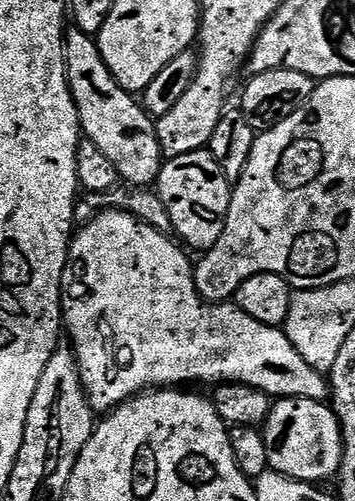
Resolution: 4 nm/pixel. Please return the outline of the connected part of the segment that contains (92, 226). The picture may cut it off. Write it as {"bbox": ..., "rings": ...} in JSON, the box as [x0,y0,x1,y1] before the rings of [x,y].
{"bbox":[63,209,329,413],"rings":[[[104,209],[100,210],[96,214],[94,219],[91,219],[88,223],[82,224],[74,232],[71,241],[71,252],[67,254],[67,271],[63,274],[63,322],[65,324],[66,334],[69,336],[71,334],[71,339],[75,344],[73,344],[73,350],[75,353],[75,359],[79,362],[79,376],[83,382],[83,392],[86,393],[88,401],[91,403],[91,410],[95,413],[110,413],[119,407],[121,404],[126,403],[127,400],[135,398],[136,395],[142,395],[145,391],[150,391],[152,389],[179,389],[184,385],[195,385],[191,383],[211,383],[210,385],[222,385],[225,383],[244,383],[249,385],[253,389],[261,389],[266,395],[272,397],[278,397],[281,399],[317,399],[320,401],[326,400],[329,395],[329,379],[324,372],[313,369],[313,365],[309,365],[309,361],[305,361],[305,357],[301,357],[301,353],[297,353],[297,349],[293,349],[293,341],[289,341],[286,330],[270,327],[269,325],[261,325],[261,321],[256,321],[254,317],[249,317],[249,313],[245,313],[245,309],[241,309],[234,302],[228,301],[226,303],[208,303],[207,300],[202,299],[199,295],[199,287],[195,283],[195,276],[197,274],[196,268],[193,266],[193,259],[186,255],[188,252],[184,250],[182,246],[174,238],[171,240],[172,236],[166,231],[159,231],[153,225],[146,223],[146,221],[137,218],[135,215],[131,215],[125,210],[112,210]]]}

